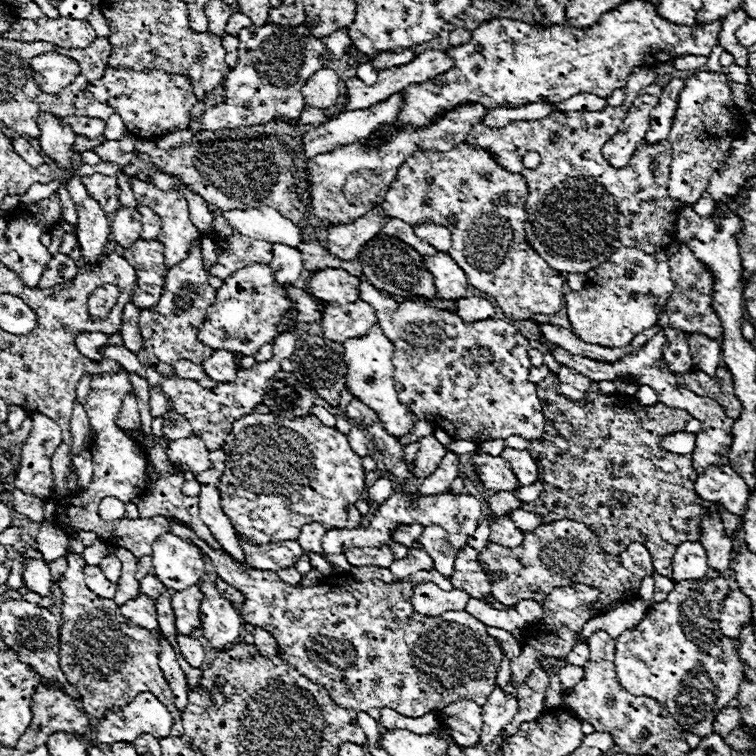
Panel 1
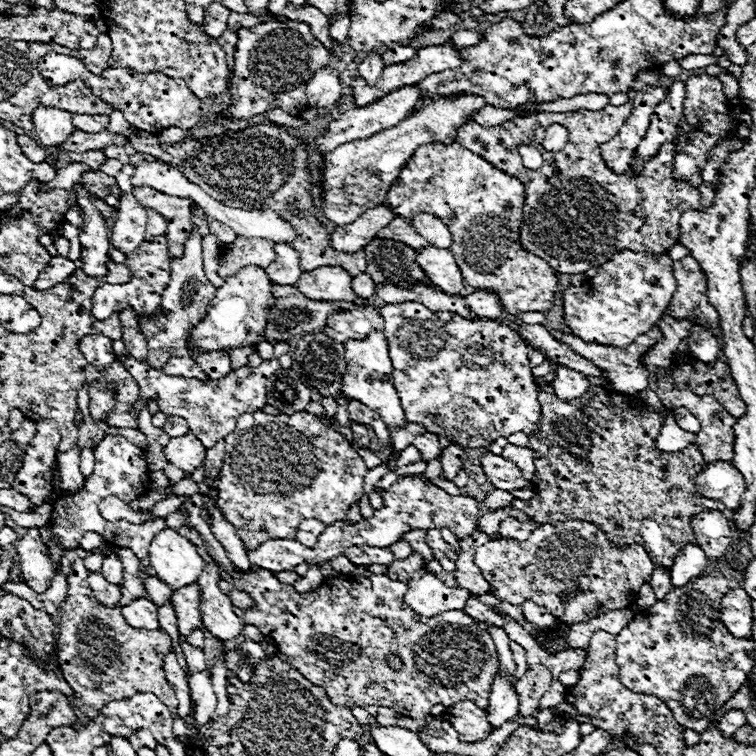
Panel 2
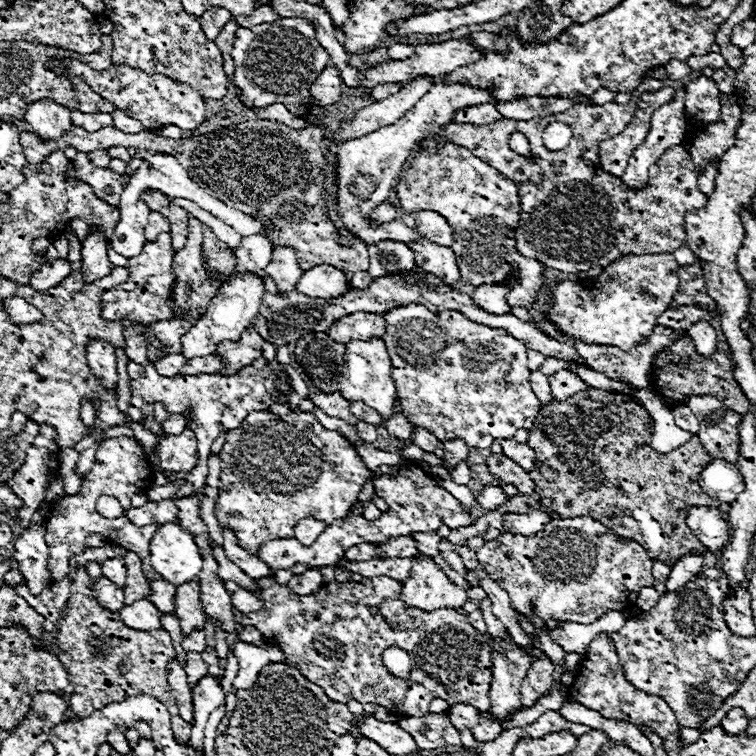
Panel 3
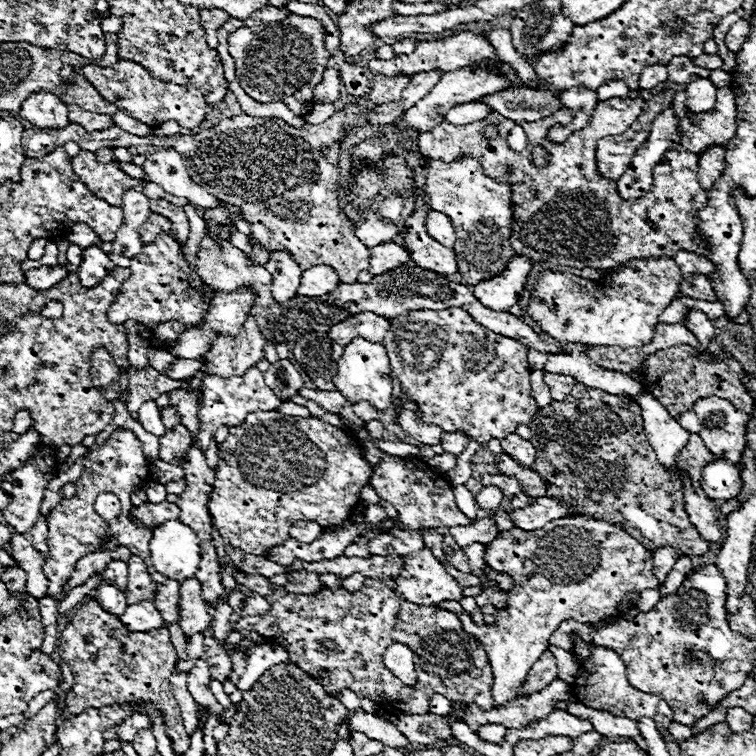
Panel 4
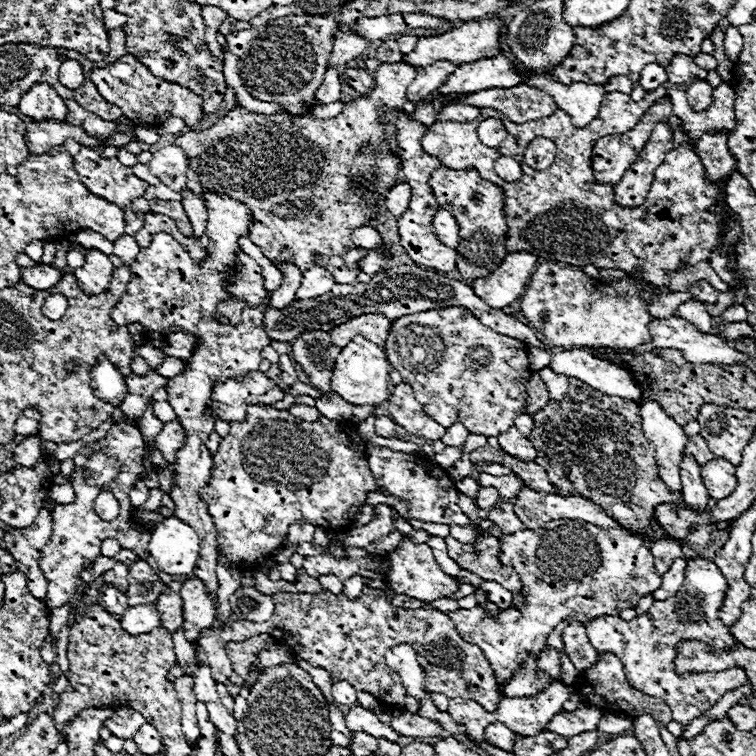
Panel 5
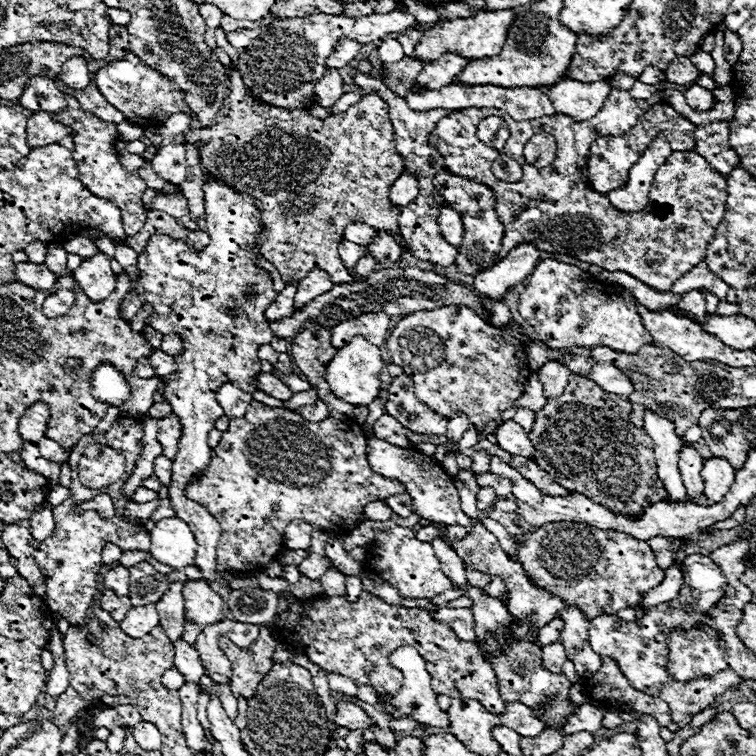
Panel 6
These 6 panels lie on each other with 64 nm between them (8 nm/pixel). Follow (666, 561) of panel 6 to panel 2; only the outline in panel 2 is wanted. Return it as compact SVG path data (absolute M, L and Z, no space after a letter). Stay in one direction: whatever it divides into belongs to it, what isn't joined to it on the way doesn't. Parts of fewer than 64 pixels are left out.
M656 566L654 572L652 572L652 582L650 586L654 588L654 594L656 598L660 600L662 596L666 596L670 590L672 590L672 584L670 584L670 572L664 570L662 566Z

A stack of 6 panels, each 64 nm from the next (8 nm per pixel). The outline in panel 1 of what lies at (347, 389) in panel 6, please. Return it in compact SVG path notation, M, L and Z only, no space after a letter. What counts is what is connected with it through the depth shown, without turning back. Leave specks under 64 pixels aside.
M380 326L370 328L370 332L362 338L350 338L344 342L344 362L348 366L346 372L346 388L352 396L356 396L358 400L362 400L366 406L370 406L374 412L378 412L380 420L384 422L386 432L390 432L392 436L402 436L408 434L412 424L414 424L414 416L410 414L410 410L398 400L398 392L394 388L394 366L392 366L392 350L394 346L390 344L390 340L384 336L384 332L380 330Z

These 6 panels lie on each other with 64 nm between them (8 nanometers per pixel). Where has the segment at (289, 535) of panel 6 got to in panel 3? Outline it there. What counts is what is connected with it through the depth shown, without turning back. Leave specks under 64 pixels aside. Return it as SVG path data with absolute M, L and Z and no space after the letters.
M300 520L294 528L294 538L300 540L302 544L310 546L312 542L316 542L316 538L324 532L324 524L318 524L318 520Z

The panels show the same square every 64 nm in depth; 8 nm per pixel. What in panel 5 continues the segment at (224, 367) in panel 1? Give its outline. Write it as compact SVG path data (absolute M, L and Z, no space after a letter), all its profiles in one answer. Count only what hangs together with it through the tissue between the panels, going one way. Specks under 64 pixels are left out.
M164 356L164 362L156 368L156 372L158 372L158 374L162 374L164 378L176 376L176 374L180 374L182 370L184 370L182 360L178 360L178 358L168 358L168 356Z

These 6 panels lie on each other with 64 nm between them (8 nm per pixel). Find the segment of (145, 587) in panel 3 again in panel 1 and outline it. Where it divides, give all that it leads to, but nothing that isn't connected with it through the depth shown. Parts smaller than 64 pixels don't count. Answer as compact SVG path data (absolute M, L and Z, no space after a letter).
M114 548L114 556L118 556L122 562L122 574L118 580L118 596L114 598L114 602L122 606L134 596L140 596L140 582L136 580L138 560L136 556L132 556L132 552L126 552L126 548Z

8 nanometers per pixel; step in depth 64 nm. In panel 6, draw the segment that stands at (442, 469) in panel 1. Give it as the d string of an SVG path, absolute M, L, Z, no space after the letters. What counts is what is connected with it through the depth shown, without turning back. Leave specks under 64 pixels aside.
M458 412L454 418L448 420L448 432L446 432L446 436L452 438L454 442L458 442L462 438L462 434L468 430L468 426L470 426L468 416L462 414L462 412Z

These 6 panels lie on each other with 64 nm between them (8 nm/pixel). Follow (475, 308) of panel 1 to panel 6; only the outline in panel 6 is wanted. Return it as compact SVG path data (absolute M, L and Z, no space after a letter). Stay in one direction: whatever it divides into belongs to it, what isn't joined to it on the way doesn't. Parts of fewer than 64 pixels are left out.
M518 244L494 268L478 272L474 276L474 286L488 298L502 300L510 286L518 284L532 272L532 268L538 264L538 258L540 250L534 244Z

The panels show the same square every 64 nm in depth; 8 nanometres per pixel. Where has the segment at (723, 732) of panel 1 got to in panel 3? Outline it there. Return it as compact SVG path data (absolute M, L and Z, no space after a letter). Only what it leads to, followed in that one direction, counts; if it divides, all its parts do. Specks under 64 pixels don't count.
M732 708L720 726L726 728L726 732L730 732L730 734L742 734L742 732L746 732L748 722L750 720L742 708Z

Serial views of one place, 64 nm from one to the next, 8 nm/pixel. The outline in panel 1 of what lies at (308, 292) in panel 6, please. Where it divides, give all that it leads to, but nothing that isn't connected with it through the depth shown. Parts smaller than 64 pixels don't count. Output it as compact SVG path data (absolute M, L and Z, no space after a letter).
M326 268L326 270L312 272L306 282L306 288L318 300L336 302L344 306L358 300L358 292L356 292L358 282L360 280L356 276L350 276L346 270Z

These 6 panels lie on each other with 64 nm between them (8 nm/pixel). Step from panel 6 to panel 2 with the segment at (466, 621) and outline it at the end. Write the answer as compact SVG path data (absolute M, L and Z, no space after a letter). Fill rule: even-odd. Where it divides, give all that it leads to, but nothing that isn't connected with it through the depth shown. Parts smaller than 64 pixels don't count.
M566 520L566 522L550 522L542 524L542 528L534 530L528 540L490 540L484 546L478 548L474 556L476 566L482 570L484 578L494 588L494 596L502 596L504 602L510 602L514 606L524 604L526 600L536 602L538 606L544 606L552 616L564 620L566 624L574 622L590 622L592 618L598 618L604 612L628 608L636 602L638 590L644 582L650 582L654 562L650 560L648 552L640 544L610 544L606 534L596 528L590 522L584 520ZM564 592L578 592L574 598L566 600L562 598ZM498 670L490 688L490 704L486 708L486 716L494 728L502 726L508 718L514 718L518 714L520 700L510 678L512 676L502 676Z

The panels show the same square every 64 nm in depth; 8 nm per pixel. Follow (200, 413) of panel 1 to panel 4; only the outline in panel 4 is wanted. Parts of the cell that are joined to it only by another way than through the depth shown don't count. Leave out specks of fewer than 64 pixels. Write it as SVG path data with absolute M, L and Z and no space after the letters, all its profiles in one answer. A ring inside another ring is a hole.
M146 366L142 370L130 368L128 370L128 402L126 402L126 410L136 420L142 402L156 400L158 394L162 394L162 392L168 394L170 390L176 390L180 386L186 388L186 382L172 380L172 378L156 372L150 366ZM258 368L246 370L244 376L232 376L230 380L218 380L218 376L206 376L204 380L204 392L202 392L202 428L198 432L198 440L202 450L208 448L210 438L214 436L216 428L220 424L228 426L240 426L244 424L244 418L252 410L274 410L282 400L270 392L270 388L264 382L264 376Z

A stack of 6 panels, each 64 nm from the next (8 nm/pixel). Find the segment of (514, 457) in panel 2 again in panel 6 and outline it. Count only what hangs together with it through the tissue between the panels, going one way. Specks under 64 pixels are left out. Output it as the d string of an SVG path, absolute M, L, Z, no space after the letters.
M506 420L504 424L500 424L494 434L496 434L498 446L502 450L510 452L512 456L532 458L532 454L534 454L532 442L528 440L528 434L524 432L524 428L520 424L516 424L514 420Z

